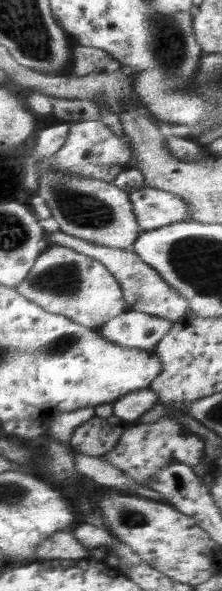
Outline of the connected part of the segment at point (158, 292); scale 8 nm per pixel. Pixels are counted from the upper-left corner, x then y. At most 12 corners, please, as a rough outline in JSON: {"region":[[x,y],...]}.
{"region":[[60,231],[51,246],[102,262],[127,310],[178,321],[187,300],[132,246],[96,245]]}

